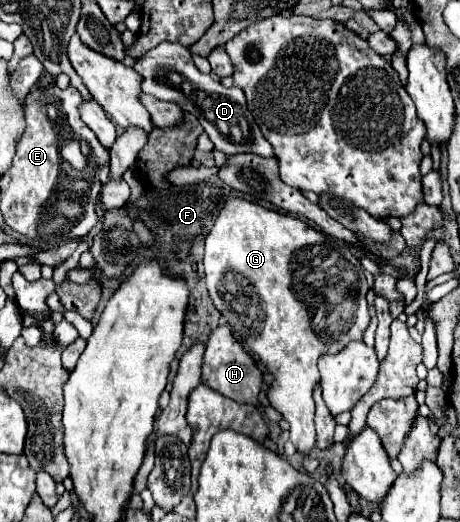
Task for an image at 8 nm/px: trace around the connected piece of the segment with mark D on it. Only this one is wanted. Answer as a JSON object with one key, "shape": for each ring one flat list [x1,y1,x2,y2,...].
{"shape":[[163,42,157,48,143,54,143,58,137,60,139,74,143,76,143,92,151,94,159,100,175,102,183,110,195,114,195,118,201,122,203,130,209,134,211,142,215,144,215,150,235,156,241,152,253,152,259,156,273,156,271,144,263,138,259,126,255,124,243,90,237,86,225,88,221,82,213,80,211,74,203,74,195,68,191,60,189,48,173,42]]}

